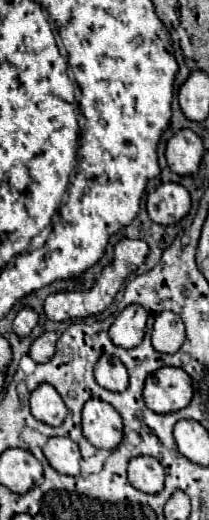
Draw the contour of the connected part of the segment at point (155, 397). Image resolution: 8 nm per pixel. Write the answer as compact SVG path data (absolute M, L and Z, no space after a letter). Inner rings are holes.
M163 366L157 372L149 374L143 386L143 400L147 408L159 414L181 410L189 404L193 396L191 378L185 370Z

